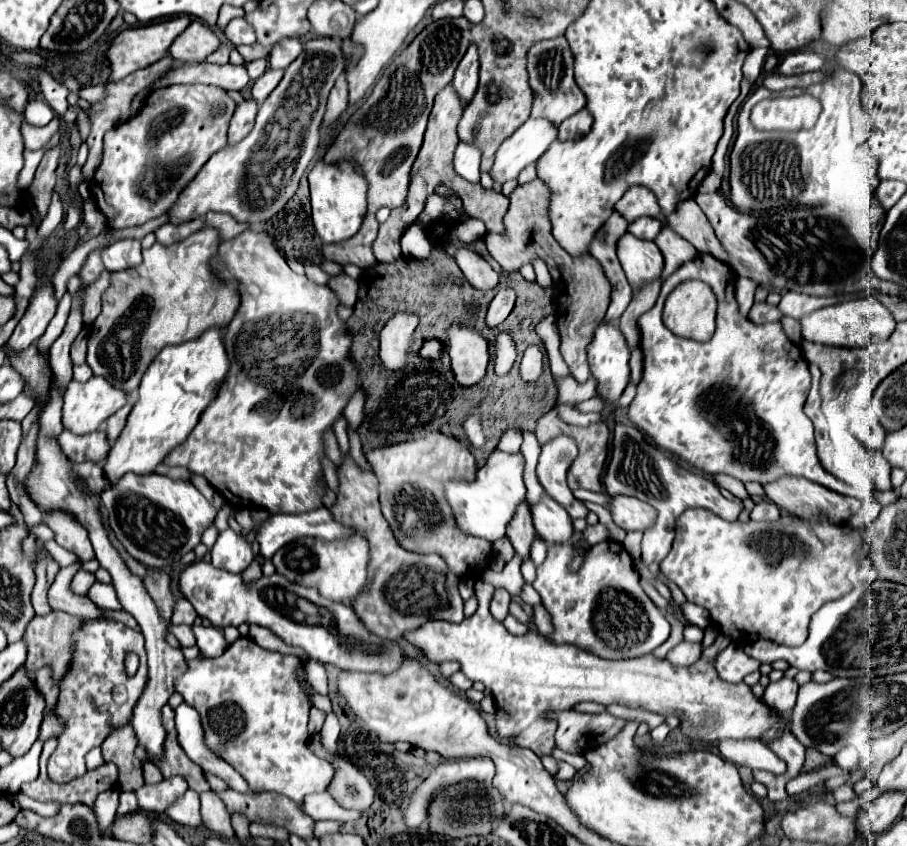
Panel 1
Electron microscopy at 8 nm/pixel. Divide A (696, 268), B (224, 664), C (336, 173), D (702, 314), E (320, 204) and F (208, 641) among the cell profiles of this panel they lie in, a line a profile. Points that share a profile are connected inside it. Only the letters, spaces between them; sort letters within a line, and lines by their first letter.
A
B
C E
D
F

